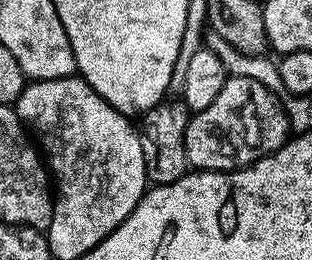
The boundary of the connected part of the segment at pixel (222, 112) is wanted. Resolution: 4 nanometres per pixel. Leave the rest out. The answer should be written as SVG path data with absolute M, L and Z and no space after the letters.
M229 76L227 83L218 91L214 103L206 107L201 113L192 113L186 127L186 159L189 166L196 171L231 171L242 169L246 165L253 165L260 157L272 153L289 140L289 117L285 106L278 97L271 93L262 83L255 82L249 77Z

